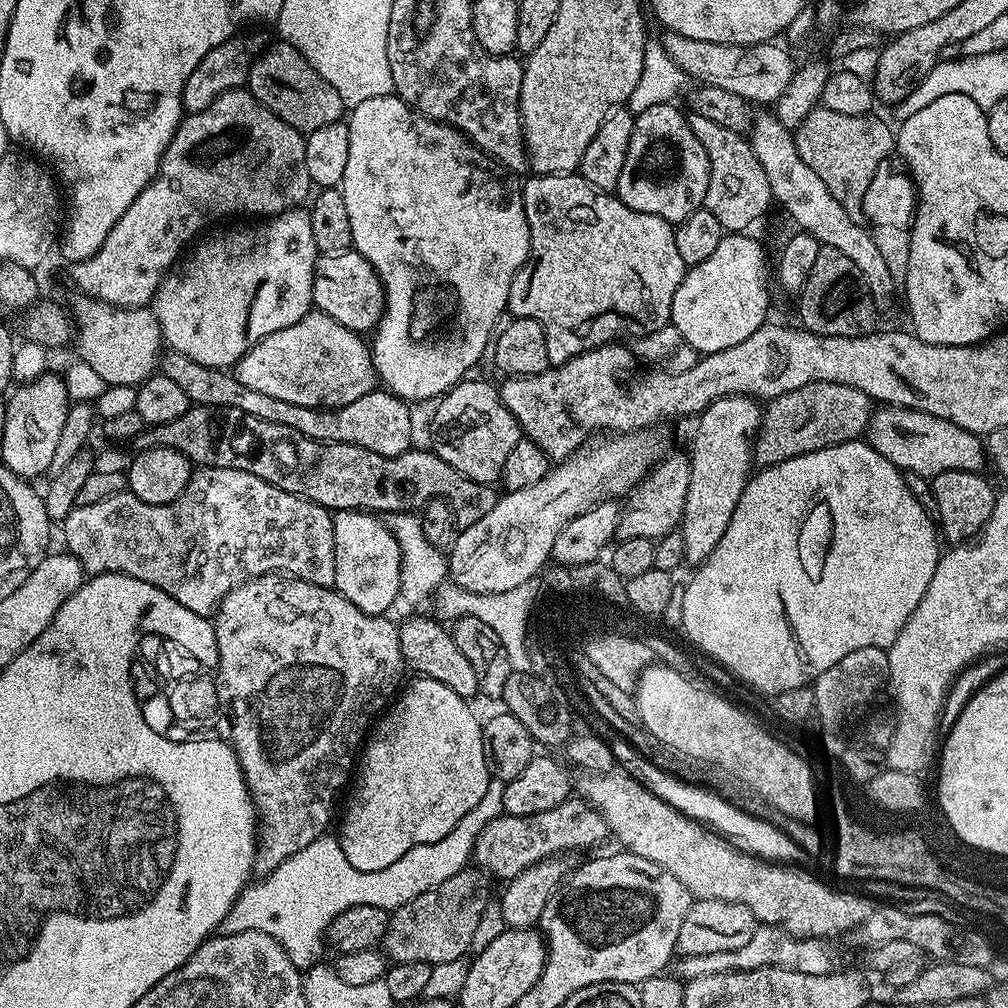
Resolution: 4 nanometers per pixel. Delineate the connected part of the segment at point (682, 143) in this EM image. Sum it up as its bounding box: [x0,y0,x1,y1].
[615,104,710,226]

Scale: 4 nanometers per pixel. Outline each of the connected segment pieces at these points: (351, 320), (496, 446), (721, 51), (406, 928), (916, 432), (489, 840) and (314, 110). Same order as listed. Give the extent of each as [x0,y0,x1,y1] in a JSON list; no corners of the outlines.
[[312,250,384,334],[430,379,522,485],[662,31,798,106],[382,866,490,964],[866,407,986,478],[472,798,609,882],[246,43,346,134]]

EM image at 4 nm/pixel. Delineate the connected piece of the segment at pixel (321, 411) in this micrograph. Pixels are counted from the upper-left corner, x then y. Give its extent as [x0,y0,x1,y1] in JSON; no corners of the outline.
[162,350,412,456]

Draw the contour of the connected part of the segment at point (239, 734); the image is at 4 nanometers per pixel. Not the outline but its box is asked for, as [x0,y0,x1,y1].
[214,574,406,873]

